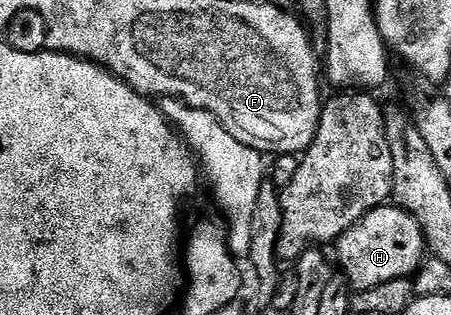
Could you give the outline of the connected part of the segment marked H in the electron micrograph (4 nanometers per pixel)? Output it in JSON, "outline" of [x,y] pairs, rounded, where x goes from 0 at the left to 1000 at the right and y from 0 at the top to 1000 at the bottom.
{"outline":[[[860,641],[845,660],[829,660],[780,724],[765,730],[738,797],[752,810],[752,838],[763,851],[758,860],[769,898],[787,927],[798,927],[818,921],[818,908],[845,908],[845,895],[871,895],[871,883],[900,889],[918,879],[938,841],[947,771],[925,692],[896,660]]]}

